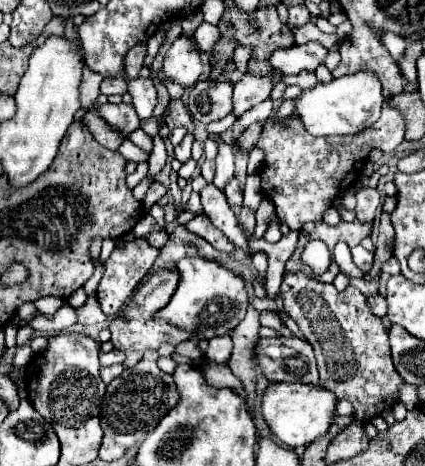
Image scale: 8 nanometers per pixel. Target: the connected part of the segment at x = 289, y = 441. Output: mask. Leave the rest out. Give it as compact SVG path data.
M270 383L262 395L262 417L270 429L270 433L286 447L296 449L312 443L322 437L334 417L336 397L318 387L318 385L302 385L302 383Z

